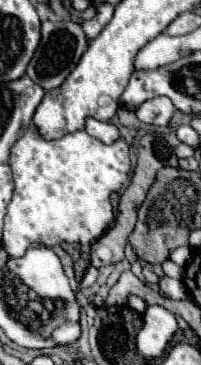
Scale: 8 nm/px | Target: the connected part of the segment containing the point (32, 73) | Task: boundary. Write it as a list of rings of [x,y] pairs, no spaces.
[[[69,19],[63,21],[43,21],[41,27],[41,43],[27,67],[27,77],[31,81],[35,81],[37,85],[41,85],[45,91],[51,91],[55,87],[59,87],[67,75],[73,71],[73,67],[79,63],[83,51],[87,49],[87,37],[81,29],[79,23],[73,23]]]

